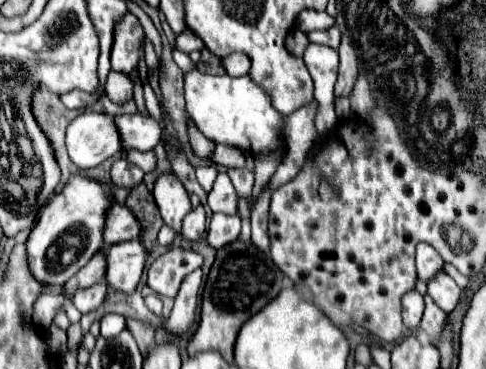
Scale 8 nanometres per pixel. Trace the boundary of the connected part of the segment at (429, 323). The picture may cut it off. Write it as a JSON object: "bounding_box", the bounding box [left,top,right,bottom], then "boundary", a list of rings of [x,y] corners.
{"bounding_box":[421,295,447,343],"boundary":[[[425,295],[425,313],[423,313],[423,319],[421,319],[421,329],[429,335],[431,341],[439,343],[445,323],[447,323],[447,313],[443,313],[443,309],[439,309],[431,301],[431,297]]]}

